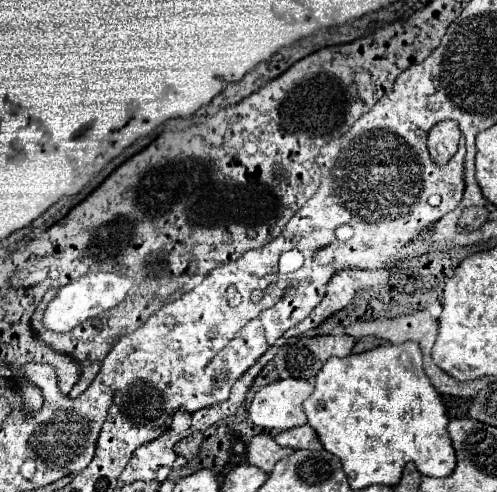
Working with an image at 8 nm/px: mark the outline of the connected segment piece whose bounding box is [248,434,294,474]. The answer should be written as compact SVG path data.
M256 434L248 446L248 462L270 474L276 462L292 452L294 450L278 446L270 434Z

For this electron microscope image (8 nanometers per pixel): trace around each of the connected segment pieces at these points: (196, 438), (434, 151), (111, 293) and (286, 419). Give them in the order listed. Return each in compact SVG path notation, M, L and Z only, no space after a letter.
M192 432L190 436L186 436L184 440L180 440L176 446L174 446L174 452L178 456L184 456L186 460L192 460L198 456L200 452L200 444L202 444L202 432Z
M444 120L436 124L428 134L428 150L436 164L446 164L458 150L460 128L454 120Z
M88 272L86 276L74 280L72 284L58 290L58 296L48 304L48 310L44 312L44 326L52 332L70 332L74 326L86 322L88 318L94 318L100 312L106 312L106 310L118 306L126 298L132 284L134 284L134 278L130 278L126 274Z
M300 378L276 380L256 392L250 404L250 418L266 430L290 430L306 424L302 402L312 394L314 382Z

